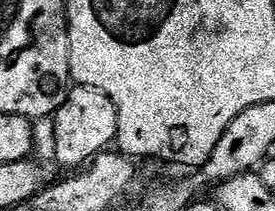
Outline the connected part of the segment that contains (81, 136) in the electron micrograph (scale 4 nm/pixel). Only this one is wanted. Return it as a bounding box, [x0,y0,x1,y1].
[53,86,117,168]

